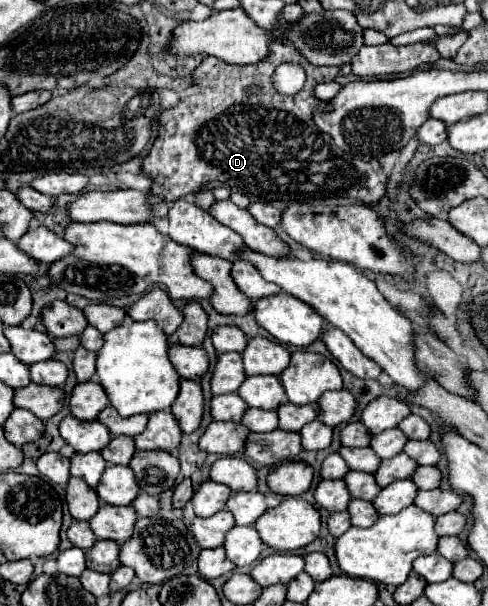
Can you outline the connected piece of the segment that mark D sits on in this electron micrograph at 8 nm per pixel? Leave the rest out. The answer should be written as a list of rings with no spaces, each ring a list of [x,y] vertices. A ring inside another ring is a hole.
[[[272,45],[272,55],[268,59],[264,59],[262,63],[258,65],[244,65],[244,67],[238,67],[238,65],[228,65],[216,57],[204,57],[202,63],[196,67],[196,71],[192,73],[198,81],[198,85],[202,87],[202,93],[198,95],[192,95],[192,97],[186,97],[182,99],[176,107],[164,111],[160,115],[160,129],[158,129],[158,139],[154,141],[148,157],[142,161],[142,169],[146,175],[152,177],[152,195],[162,195],[168,203],[174,203],[178,199],[182,199],[184,195],[188,193],[196,193],[198,189],[204,189],[204,187],[212,187],[216,183],[228,187],[230,191],[238,191],[246,197],[250,197],[250,201],[266,201],[266,203],[272,203],[272,201],[286,201],[286,203],[292,203],[292,201],[308,201],[310,203],[318,203],[318,201],[324,201],[324,199],[354,199],[354,201],[360,201],[360,203],[378,203],[380,199],[378,197],[372,197],[372,189],[368,187],[368,181],[370,181],[370,163],[364,163],[362,159],[356,159],[352,155],[348,155],[346,151],[342,151],[340,147],[336,147],[336,143],[332,141],[330,135],[322,135],[322,131],[316,127],[312,115],[314,111],[328,111],[332,109],[332,103],[330,101],[322,101],[314,95],[314,87],[318,83],[326,83],[326,81],[334,81],[336,75],[338,75],[338,69],[336,67],[320,67],[320,65],[308,65],[308,61],[304,61],[304,57],[300,57],[300,53],[296,53],[296,49],[292,49],[292,45]],[[280,63],[298,63],[306,69],[306,83],[304,87],[296,93],[296,95],[280,95],[278,91],[274,91],[274,85],[272,85],[272,73],[274,69],[280,65]],[[250,85],[260,85],[262,87],[262,95],[246,95],[246,87]]]

